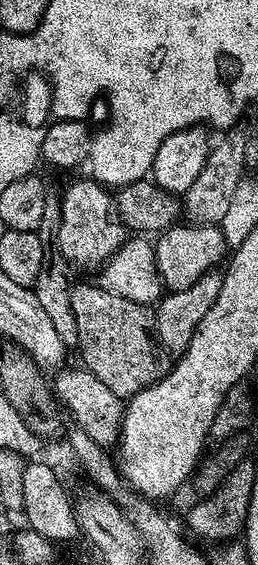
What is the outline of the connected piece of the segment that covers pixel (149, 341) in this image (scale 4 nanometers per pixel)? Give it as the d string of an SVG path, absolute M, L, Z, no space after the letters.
M95 282L76 283L69 297L78 325L76 347L84 358L83 366L94 373L110 393L127 401L160 378L161 352L154 334L154 315L145 304L126 301L126 297L118 297L118 293L110 293Z

